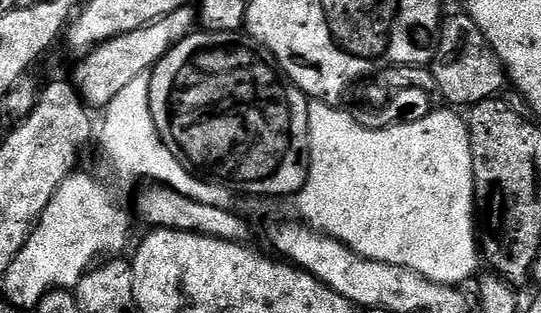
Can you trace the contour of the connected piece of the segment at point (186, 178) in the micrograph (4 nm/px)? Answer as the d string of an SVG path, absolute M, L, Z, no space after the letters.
M143 75L131 80L120 93L114 94L114 98L109 102L106 111L103 113L104 125L99 125L98 140L100 136L100 148L108 152L112 159L112 164L124 176L133 176L134 179L144 179L144 182L155 182L162 184L166 188L178 190L178 194L184 194L186 198L192 198L194 202L204 202L210 206L222 206L232 208L234 202L233 193L226 188L221 188L219 184L209 184L207 180L199 180L192 172L188 171L182 162L176 160L176 153L165 144L164 139L158 134L154 126L154 118L150 114L150 90L148 89L148 76Z

